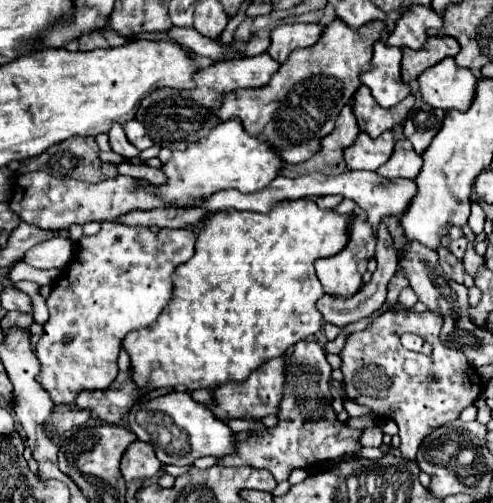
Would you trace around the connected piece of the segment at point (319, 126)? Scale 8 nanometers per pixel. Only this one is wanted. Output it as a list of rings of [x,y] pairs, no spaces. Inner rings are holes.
[[[340,19],[326,25],[320,41],[308,49],[296,49],[272,75],[268,87],[236,89],[224,97],[216,117],[220,121],[240,119],[252,137],[264,135],[280,153],[282,163],[308,161],[320,151],[320,141],[334,129],[340,109],[354,97],[360,87],[360,73],[370,69],[372,45],[382,35],[384,23],[372,21],[358,33],[348,29]],[[288,111],[288,119],[272,119],[274,113]]]

